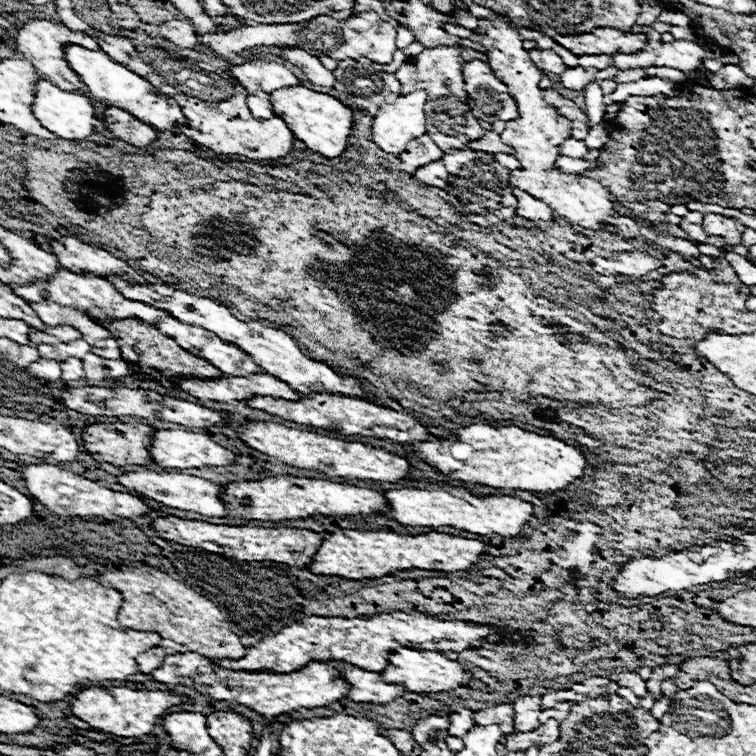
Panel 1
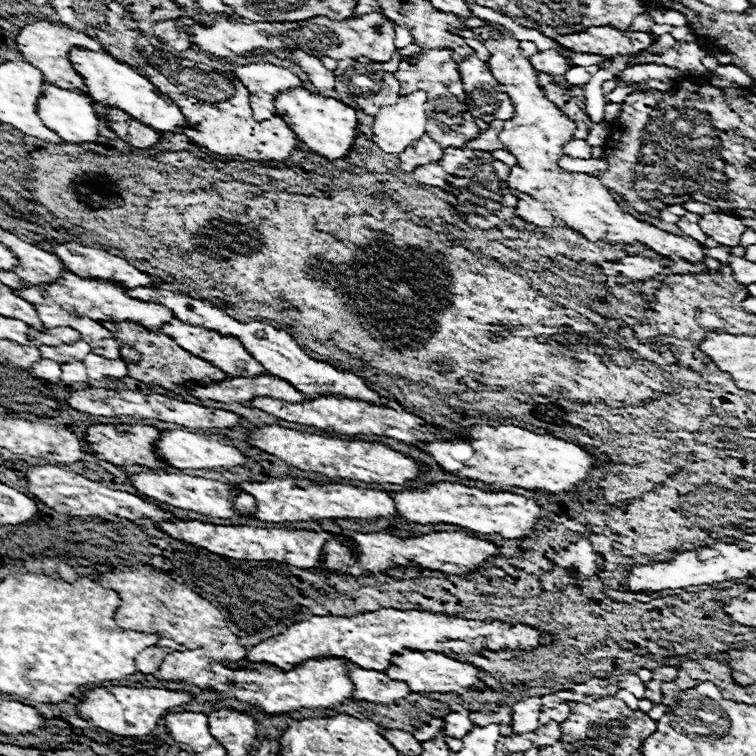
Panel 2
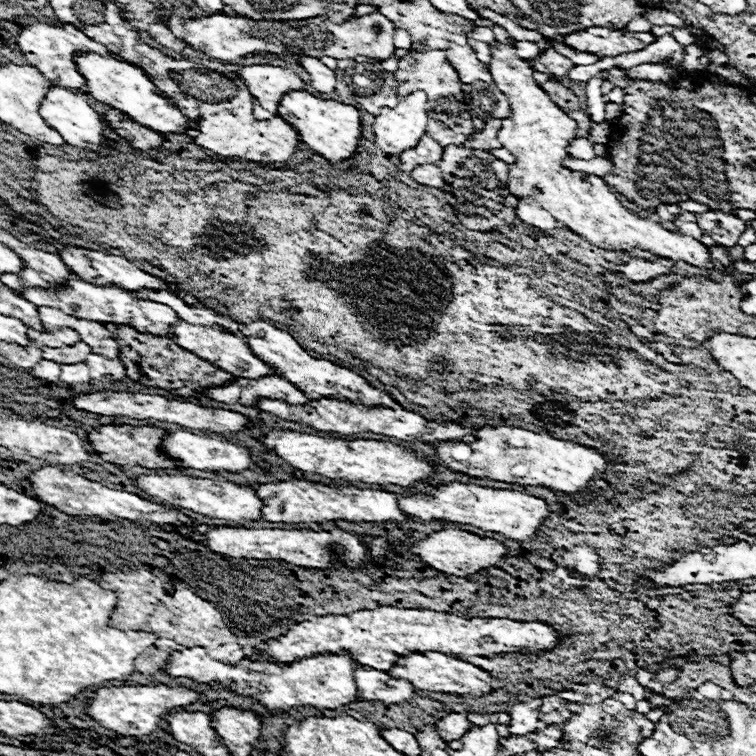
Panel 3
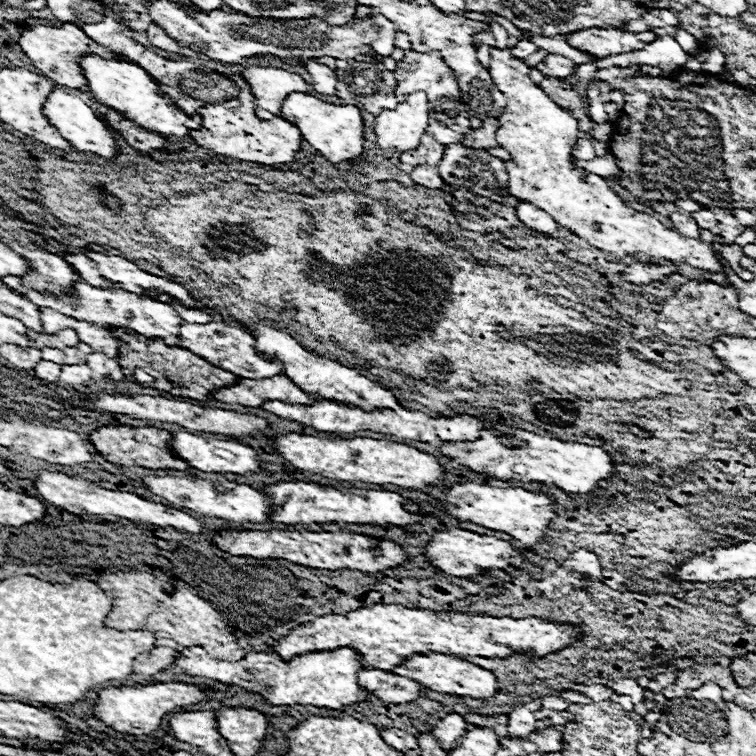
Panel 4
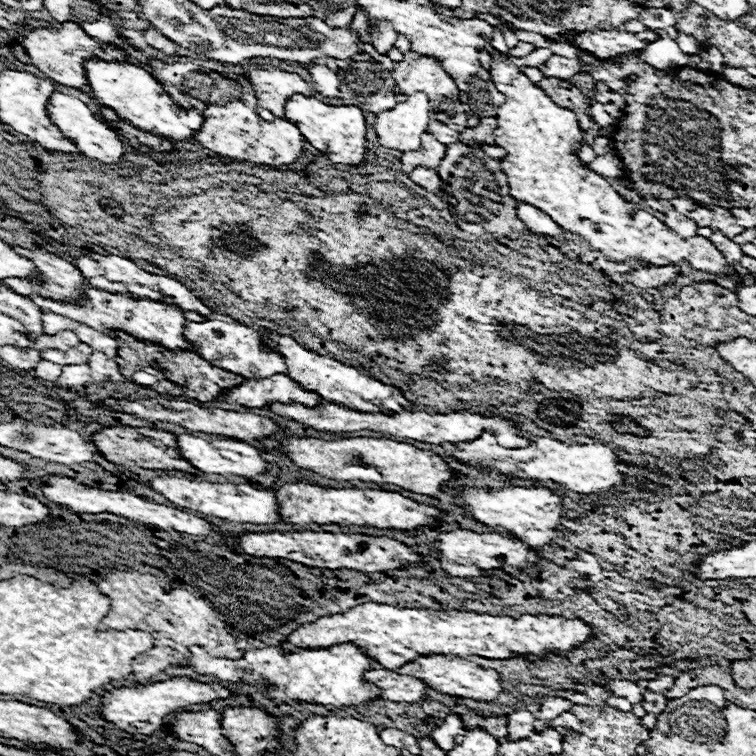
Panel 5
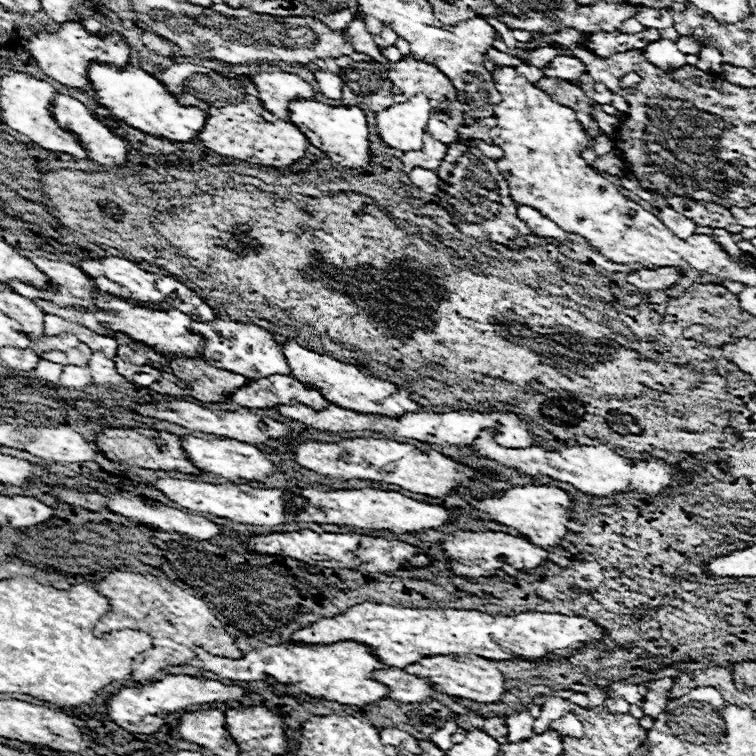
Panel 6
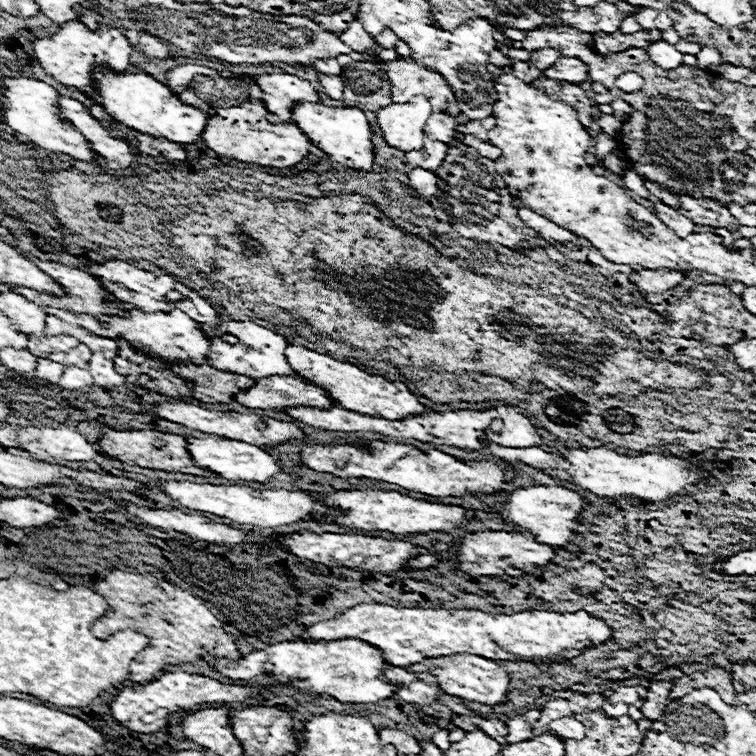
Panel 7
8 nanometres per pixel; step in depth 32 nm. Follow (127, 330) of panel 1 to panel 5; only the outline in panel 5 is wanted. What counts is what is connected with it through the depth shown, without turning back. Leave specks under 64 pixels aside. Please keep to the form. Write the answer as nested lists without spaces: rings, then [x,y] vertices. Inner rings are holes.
[[[114,330],[112,336],[120,338],[120,344],[128,344],[128,352],[118,352],[118,364],[120,370],[126,372],[126,378],[132,378],[132,374],[136,370],[150,370],[148,374],[152,374],[156,378],[156,382],[150,386],[152,390],[160,392],[160,394],[170,394],[170,396],[190,396],[196,398],[200,402],[210,402],[210,400],[218,400],[218,394],[224,388],[234,388],[236,384],[240,384],[240,376],[226,372],[222,368],[212,366],[210,362],[206,362],[204,358],[200,358],[194,352],[180,352],[180,350],[166,350],[160,344],[154,342],[144,342],[138,338],[132,338],[130,334],[122,332],[122,330]]]

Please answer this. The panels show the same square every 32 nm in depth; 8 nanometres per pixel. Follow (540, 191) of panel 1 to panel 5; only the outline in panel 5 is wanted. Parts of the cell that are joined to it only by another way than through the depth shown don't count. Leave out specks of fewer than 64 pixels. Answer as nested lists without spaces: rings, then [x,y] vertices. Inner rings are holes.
[[[496,50],[492,54],[490,74],[496,88],[506,96],[506,104],[498,108],[494,140],[508,152],[508,158],[502,160],[502,170],[508,176],[512,198],[540,208],[564,230],[582,236],[610,260],[638,260],[652,266],[688,264],[702,272],[736,276],[732,266],[710,240],[702,236],[680,238],[658,218],[644,210],[636,210],[632,202],[626,202],[606,178],[584,168],[576,158],[576,150],[584,142],[584,136],[574,112],[554,104],[550,96],[528,80],[522,66],[506,62],[504,54]]]

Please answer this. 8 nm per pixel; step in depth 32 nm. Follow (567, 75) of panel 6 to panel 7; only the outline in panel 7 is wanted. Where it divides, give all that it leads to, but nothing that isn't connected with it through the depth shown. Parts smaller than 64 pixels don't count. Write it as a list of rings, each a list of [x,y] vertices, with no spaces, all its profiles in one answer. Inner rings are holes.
[[[562,56],[550,68],[544,70],[544,76],[554,78],[554,80],[564,80],[570,84],[580,84],[588,78],[588,66],[578,58]]]

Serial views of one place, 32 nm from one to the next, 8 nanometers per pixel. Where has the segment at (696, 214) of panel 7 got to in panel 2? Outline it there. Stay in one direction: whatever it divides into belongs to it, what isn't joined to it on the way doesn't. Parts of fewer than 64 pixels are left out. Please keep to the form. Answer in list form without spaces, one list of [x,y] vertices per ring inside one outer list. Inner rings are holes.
[[[720,212],[704,214],[702,220],[700,220],[700,226],[708,236],[722,242],[724,246],[738,246],[740,236],[746,230],[746,226],[738,218],[726,216],[726,214],[720,214]]]

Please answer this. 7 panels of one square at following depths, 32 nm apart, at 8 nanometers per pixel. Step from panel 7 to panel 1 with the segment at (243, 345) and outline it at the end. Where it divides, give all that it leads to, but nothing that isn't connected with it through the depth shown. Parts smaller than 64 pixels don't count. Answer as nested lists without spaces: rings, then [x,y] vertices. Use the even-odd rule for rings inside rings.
[[[168,316],[156,324],[156,330],[164,332],[164,336],[172,336],[184,350],[192,352],[194,356],[204,356],[204,360],[208,360],[224,376],[248,376],[248,372],[262,372],[262,368],[254,364],[254,360],[240,348],[226,344],[200,326],[190,326]]]

